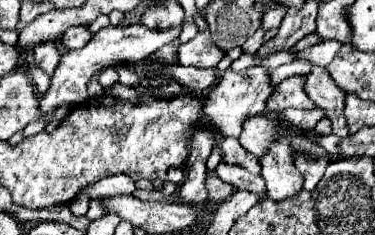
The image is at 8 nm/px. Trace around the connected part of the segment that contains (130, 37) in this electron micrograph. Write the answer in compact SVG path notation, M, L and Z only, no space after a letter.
M130 25L130 27L106 27L102 31L98 31L92 41L82 47L82 49L72 49L72 51L64 51L62 53L62 59L60 59L60 65L56 67L52 79L50 79L50 89L40 97L40 107L38 111L42 113L40 119L32 121L30 125L24 127L24 137L30 137L30 135L36 135L40 131L44 131L44 121L48 117L54 117L54 111L60 103L80 103L86 99L86 85L88 81L98 75L102 69L106 67L116 67L116 65L122 65L122 63L138 63L142 59L148 59L154 51L158 51L162 45L166 43L172 43L178 39L182 27L178 29L168 29L166 33L160 33L160 31L152 31L152 29L146 29L144 25Z

